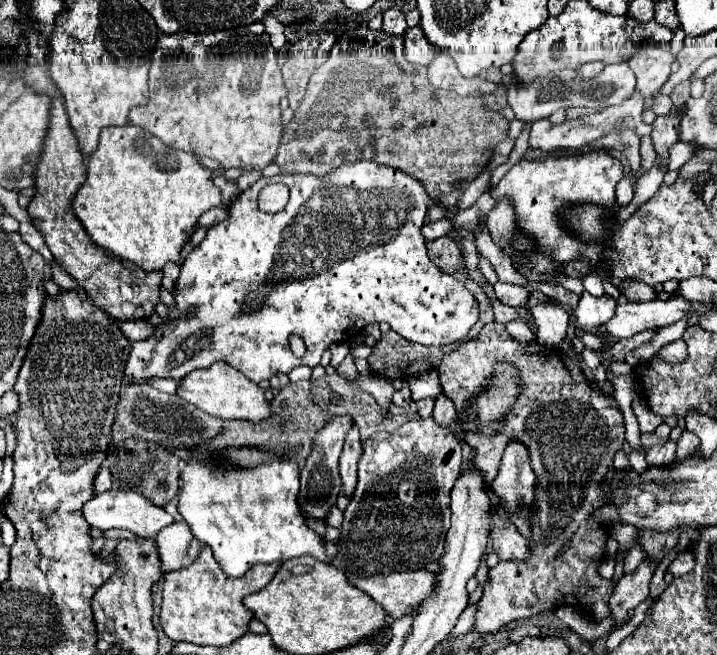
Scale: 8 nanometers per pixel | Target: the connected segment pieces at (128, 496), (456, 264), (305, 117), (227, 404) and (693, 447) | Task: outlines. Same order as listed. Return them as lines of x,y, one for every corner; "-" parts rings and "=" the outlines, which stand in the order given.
110,490
104,494
96,494
84,506
84,516
92,528
100,528
100,530
122,528
122,530
130,530
130,532
134,532
138,536
146,536
146,538
154,538
154,534
158,534
158,530
174,524
174,518
164,508
152,504
150,500
146,500
146,496
142,496
138,492
130,492
130,490
=
442,236
428,242
428,256
430,260
436,262
440,270
460,278
462,282
468,282
466,278
468,272
466,272
466,266
462,264
462,254
450,236
=
356,26
346,34
352,34
352,42
346,40
346,48
342,42
336,44
334,56
312,74
300,108
284,128
276,164
282,172
326,176
344,162
356,162
368,158
368,154
372,154
372,160
380,160
388,154
388,166
420,180
426,194
440,204
446,210
446,218
452,220
458,214
458,200
466,190
466,184
482,174
494,154
494,146
508,138
508,120
500,112
498,122
498,112
484,108
482,94
458,96
430,86
426,66
406,62
402,36
388,36
382,30
372,32
366,26
=
222,362
210,366
208,370
190,372
190,376
182,380
182,386
178,388
178,396
222,420
248,420
260,424
272,416
270,402
266,400
264,390
252,380
248,380
242,372
=
684,430
678,444
676,444
676,458
678,460
686,460
690,458
690,454
694,454
698,450
698,436
694,436
692,432

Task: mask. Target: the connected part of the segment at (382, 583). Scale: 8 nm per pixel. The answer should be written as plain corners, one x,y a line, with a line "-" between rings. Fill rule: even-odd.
426,570
390,572
388,576
354,576
346,572
350,584
372,596
384,610
396,620
418,608
422,600
432,592
436,576

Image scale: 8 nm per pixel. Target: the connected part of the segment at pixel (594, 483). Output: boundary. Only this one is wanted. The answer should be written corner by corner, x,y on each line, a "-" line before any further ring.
490,322
482,328
480,336
476,340
460,344
456,350
446,354
440,364
440,382
442,392
448,400
454,402
458,416
462,416
464,424
468,420
468,406
478,398
478,392
484,390
494,374
494,366
498,362
510,362
520,372
520,388
524,388
516,402
514,410
510,410
506,416
494,420
494,424
488,424
480,430
466,430
466,444
474,448
476,458
474,466
482,468
486,472
486,484
498,476
498,464
502,458
502,452
506,450
506,442
510,440
522,440
530,452
530,464
534,464
534,474
538,476
536,494
534,494
534,516
530,516
530,538
528,548
530,556
518,564
514,560
500,560
494,568
490,568
490,582
484,588
484,594
478,602
476,622
474,628
482,634
490,634
500,630
504,624
532,618
538,612
554,610
558,606
576,606
584,612
588,612
596,622
602,622
610,616
608,600
614,592
616,582
606,580
598,574
598,566
602,564
606,556
606,540
610,538
610,530
602,528
604,524
594,518
594,512
610,502
610,492
602,490
602,484
608,480
608,472
612,470
614,454
624,444
624,422
622,412
614,400
614,396
604,396
596,392
590,382
584,378
580,366
560,352
560,348
546,348
536,342
520,344
516,342
504,328
504,324

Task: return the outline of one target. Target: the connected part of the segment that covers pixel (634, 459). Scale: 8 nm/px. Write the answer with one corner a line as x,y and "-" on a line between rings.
632,452
630,454
630,464
632,464
632,468
638,472
638,474
642,474
642,472
646,472
648,470
648,464
646,464
646,454
644,452

